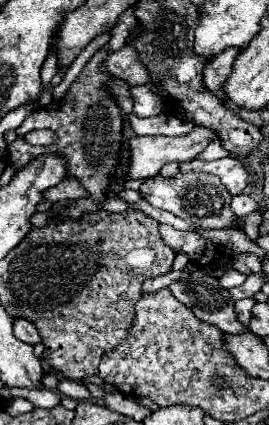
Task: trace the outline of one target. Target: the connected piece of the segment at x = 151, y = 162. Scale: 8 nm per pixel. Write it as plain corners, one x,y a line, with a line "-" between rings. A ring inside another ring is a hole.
194,126
188,136
136,136
130,140
130,178
152,178
158,174
158,170
168,162
190,162
194,160
216,136
212,128
206,126

